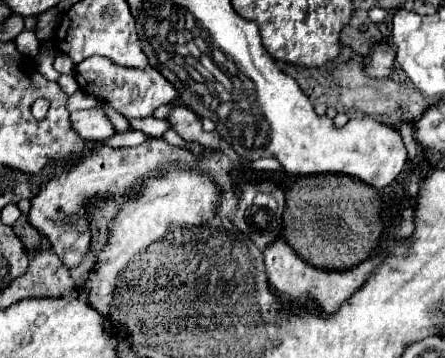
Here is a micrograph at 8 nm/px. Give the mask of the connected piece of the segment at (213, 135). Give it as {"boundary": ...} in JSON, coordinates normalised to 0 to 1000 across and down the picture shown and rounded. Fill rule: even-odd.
{"boundary":[[[398,291],[389,307],[384,307],[384,324],[380,324],[380,341],[389,352],[389,363],[416,385],[416,391],[438,391],[447,402],[456,402],[461,413],[470,419],[488,419],[492,413],[492,397],[497,397],[497,380],[479,363],[479,369],[461,369],[452,358],[452,330],[438,324],[438,313],[429,313],[429,302],[411,296],[411,291]]]}

